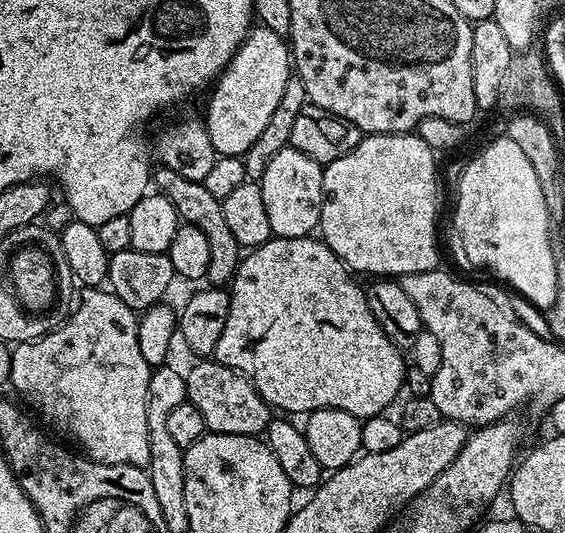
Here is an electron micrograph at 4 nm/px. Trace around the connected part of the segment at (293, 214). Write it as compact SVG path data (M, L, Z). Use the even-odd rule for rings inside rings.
M288 144L273 156L273 160L269 160L269 168L265 168L259 187L261 196L265 196L265 213L269 215L269 228L274 237L306 238L318 231L323 207L323 167L317 160L305 156L305 152L297 152Z

